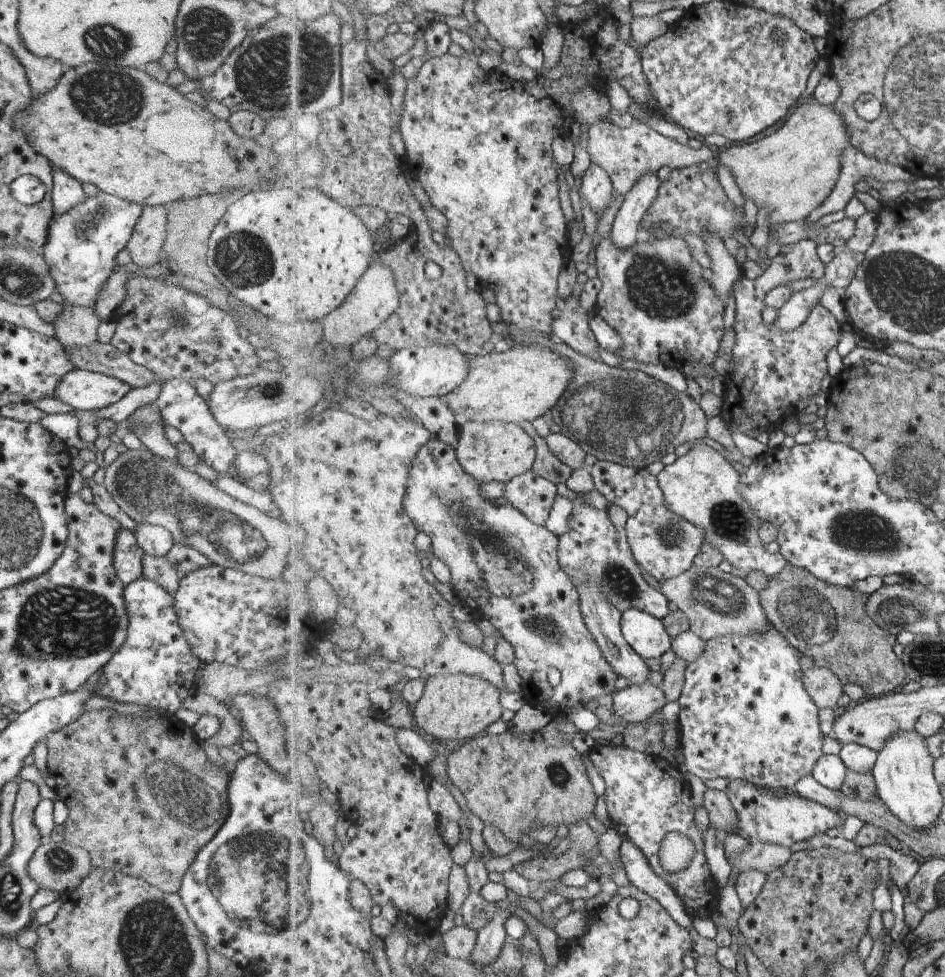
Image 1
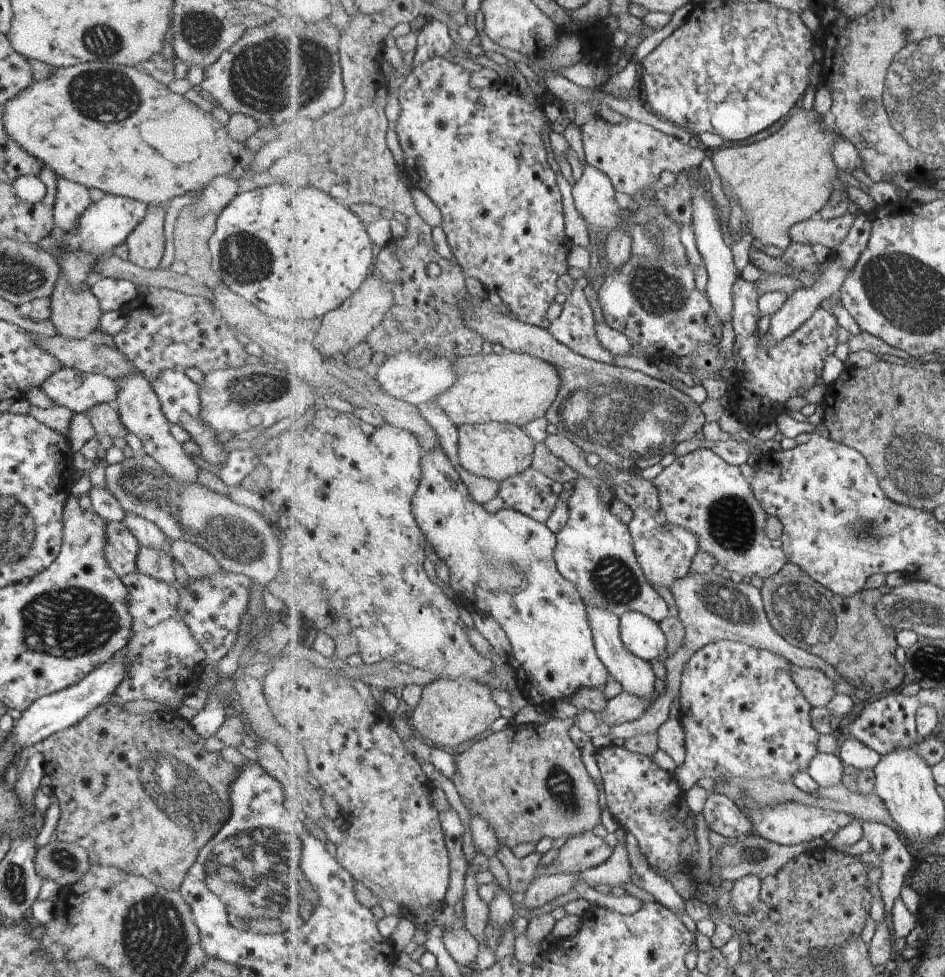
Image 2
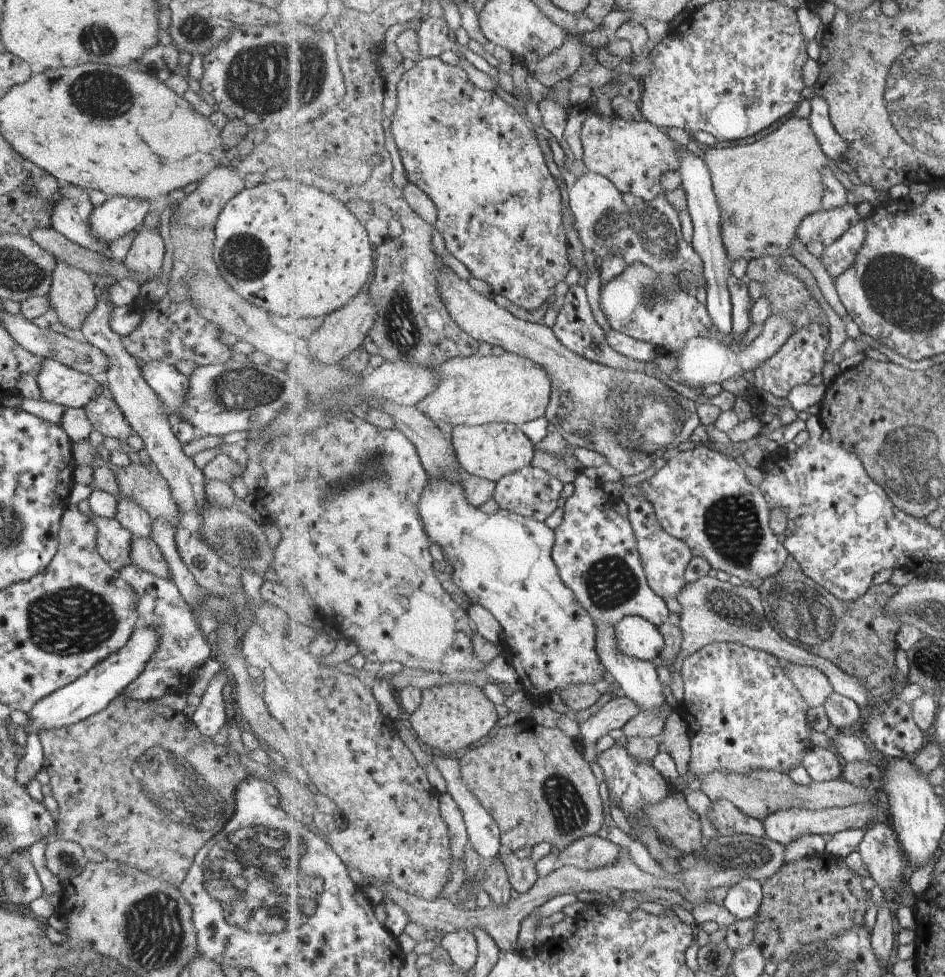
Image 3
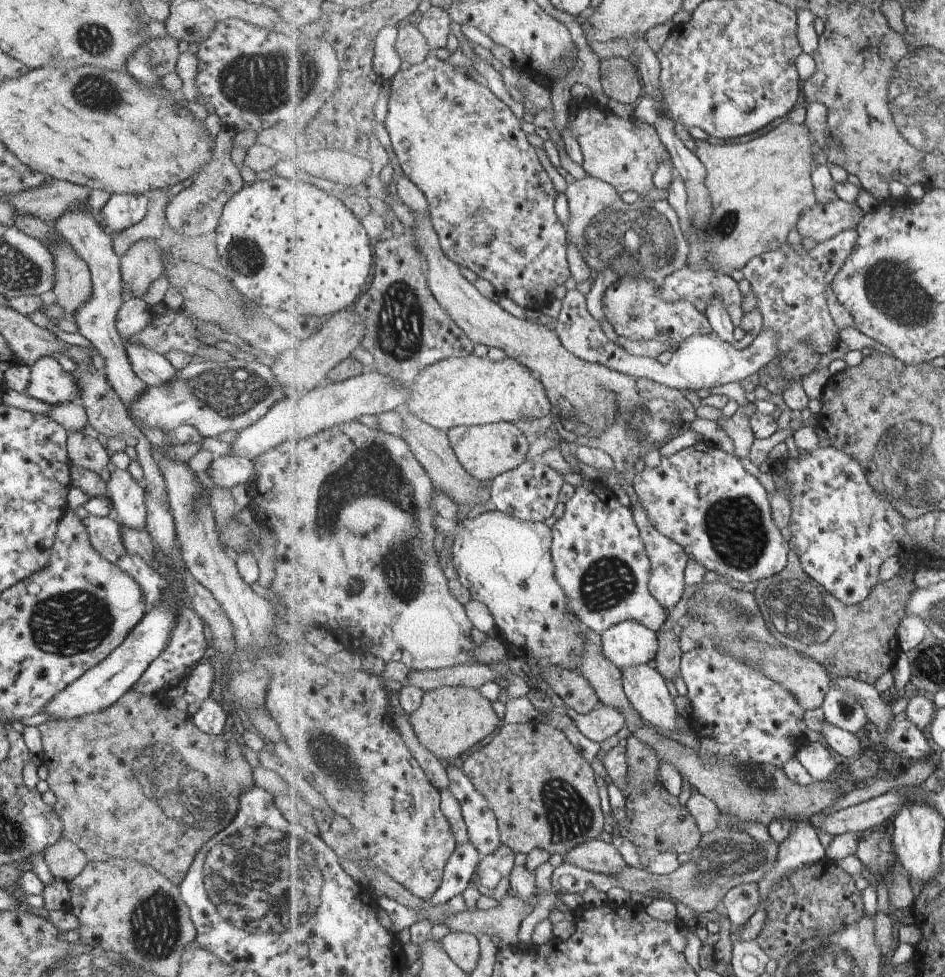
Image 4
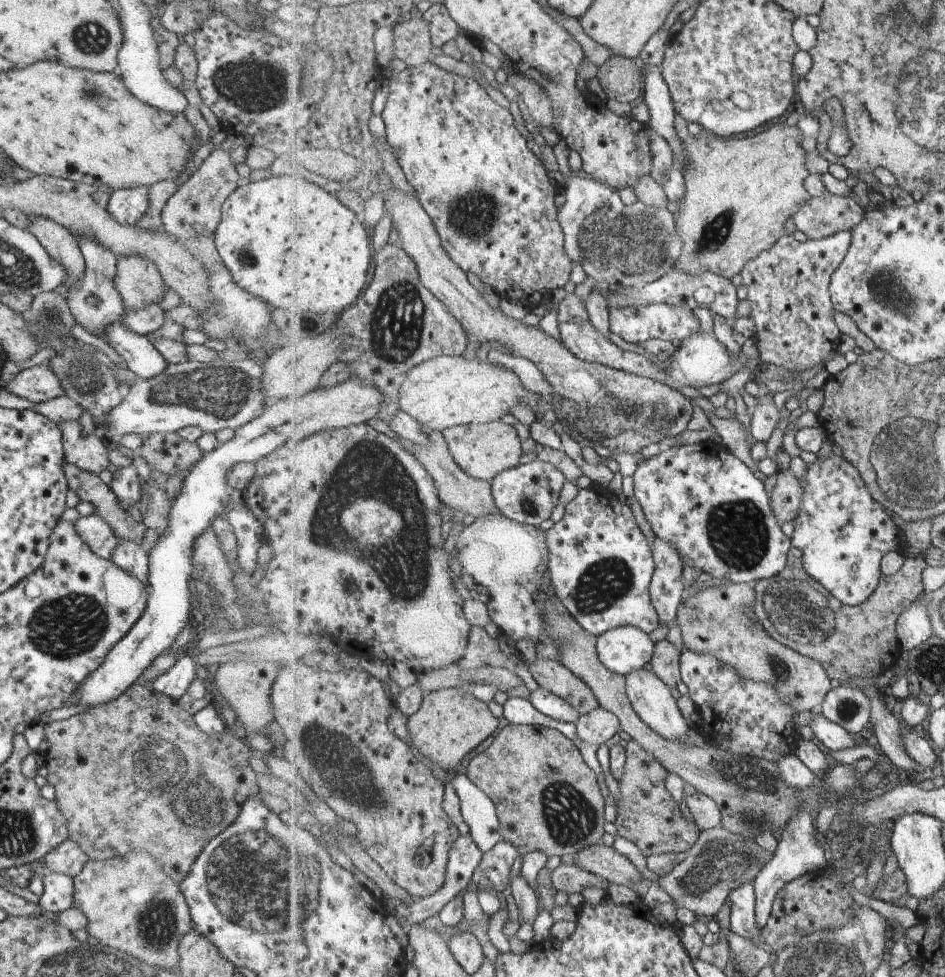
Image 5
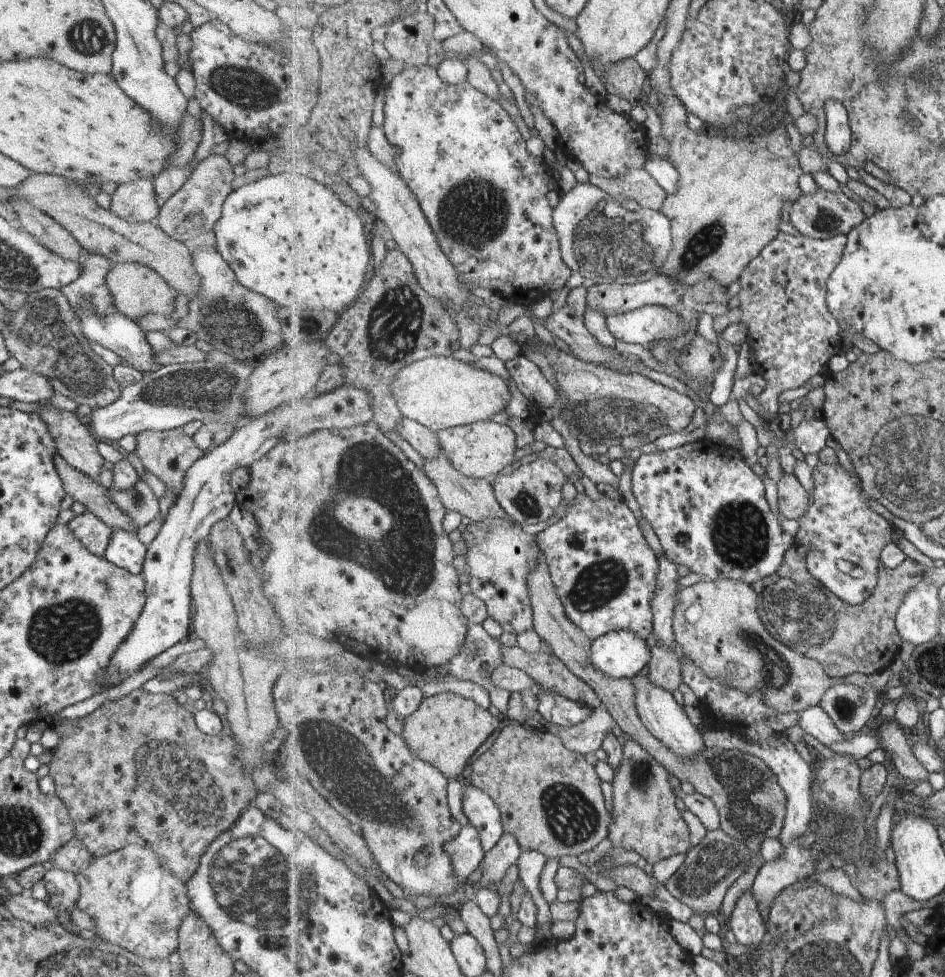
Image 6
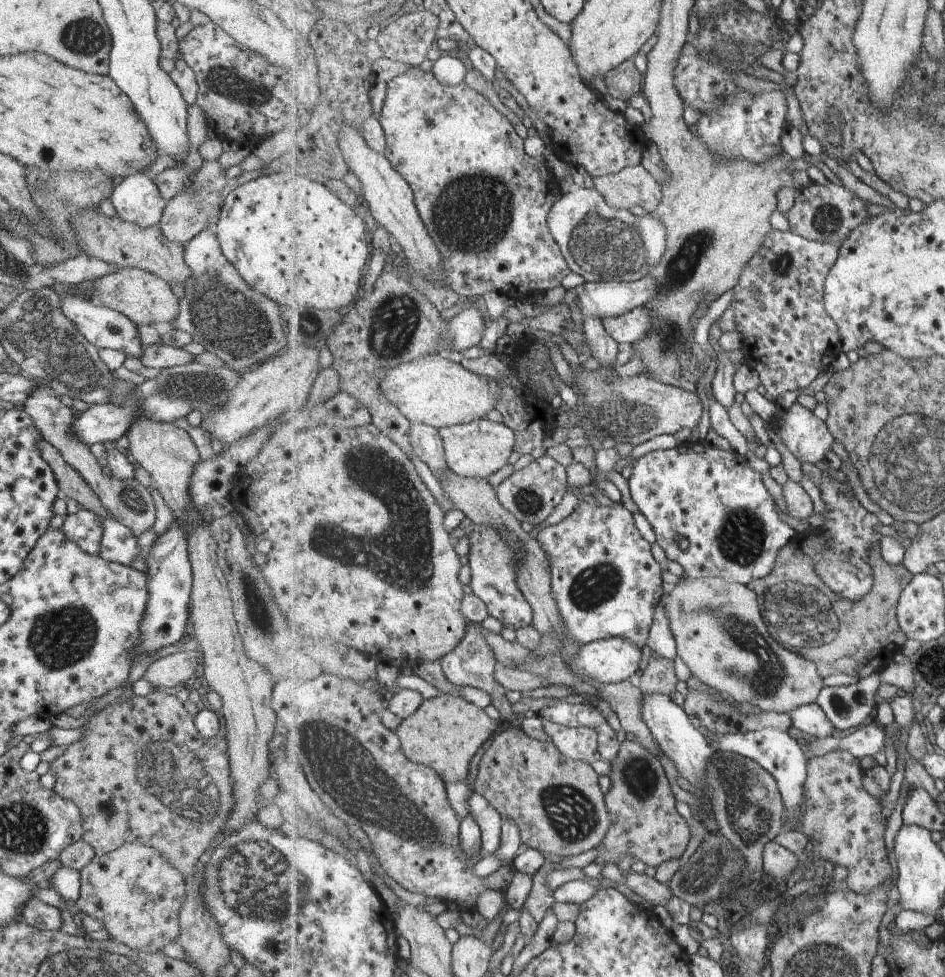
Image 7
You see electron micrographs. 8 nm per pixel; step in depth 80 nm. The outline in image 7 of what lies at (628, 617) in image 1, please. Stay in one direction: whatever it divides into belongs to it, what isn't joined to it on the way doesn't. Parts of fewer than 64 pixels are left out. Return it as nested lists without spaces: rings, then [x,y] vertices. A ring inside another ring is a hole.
[[[611,637],[584,644],[574,657],[566,660],[566,663],[581,679],[591,677],[602,683],[620,683],[639,670],[641,660],[643,660],[643,650],[637,643],[625,637]]]

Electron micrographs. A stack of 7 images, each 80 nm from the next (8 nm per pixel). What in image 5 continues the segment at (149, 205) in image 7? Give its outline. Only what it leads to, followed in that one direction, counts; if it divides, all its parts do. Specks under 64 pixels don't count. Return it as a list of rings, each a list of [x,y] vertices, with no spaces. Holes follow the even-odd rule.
[[[133,187],[113,191],[108,198],[106,213],[122,225],[134,225],[148,207],[148,188]]]

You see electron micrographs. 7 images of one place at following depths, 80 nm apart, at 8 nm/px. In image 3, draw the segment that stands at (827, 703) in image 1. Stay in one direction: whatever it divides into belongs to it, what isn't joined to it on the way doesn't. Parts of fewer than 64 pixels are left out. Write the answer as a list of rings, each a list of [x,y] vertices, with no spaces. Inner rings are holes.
[[[782,659],[779,660],[783,662],[784,671],[795,683],[799,692],[806,698],[809,706],[825,706],[834,693],[829,678],[817,668],[800,666],[788,661],[785,662]]]

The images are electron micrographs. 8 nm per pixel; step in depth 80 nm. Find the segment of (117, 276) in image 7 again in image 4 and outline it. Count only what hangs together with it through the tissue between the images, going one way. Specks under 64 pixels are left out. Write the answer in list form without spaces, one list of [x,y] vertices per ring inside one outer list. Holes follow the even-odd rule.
[[[140,238],[118,257],[120,279],[130,288],[131,298],[139,298],[162,274],[160,249],[154,240]]]

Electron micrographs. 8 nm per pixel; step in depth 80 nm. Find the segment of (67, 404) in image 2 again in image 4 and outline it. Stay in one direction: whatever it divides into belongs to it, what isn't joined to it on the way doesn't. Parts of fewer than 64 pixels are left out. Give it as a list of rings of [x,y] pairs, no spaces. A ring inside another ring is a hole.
[[[39,357],[29,369],[29,384],[27,391],[23,394],[50,405],[71,403],[73,401],[78,402],[77,398],[80,396],[80,390],[76,385],[74,376],[70,372],[63,371],[63,367],[53,357]]]

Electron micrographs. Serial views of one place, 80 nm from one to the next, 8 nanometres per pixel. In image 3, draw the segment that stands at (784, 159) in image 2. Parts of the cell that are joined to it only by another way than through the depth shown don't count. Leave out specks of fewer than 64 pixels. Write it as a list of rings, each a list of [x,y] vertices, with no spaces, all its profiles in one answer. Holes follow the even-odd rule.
[[[792,116],[771,134],[751,144],[737,144],[727,148],[705,147],[705,162],[712,174],[714,193],[722,210],[722,231],[724,243],[732,262],[744,258],[753,259],[789,253],[791,242],[797,237],[799,225],[809,215],[821,211],[821,200],[825,194],[823,168],[829,157],[822,142],[811,129],[807,118]]]

